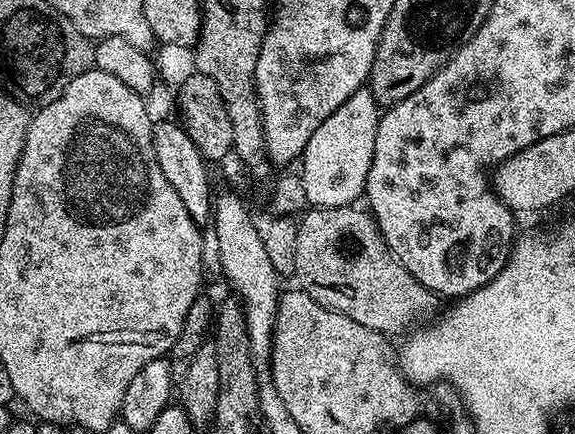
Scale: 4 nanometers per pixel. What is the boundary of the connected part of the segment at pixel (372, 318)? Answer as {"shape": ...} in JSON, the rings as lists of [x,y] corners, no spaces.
{"shape":[[[355,205],[313,207],[299,217],[295,279],[299,280],[299,287],[323,307],[342,312],[358,324],[386,336],[405,333],[439,311],[439,297],[415,280],[390,252],[371,213],[360,208]]]}

